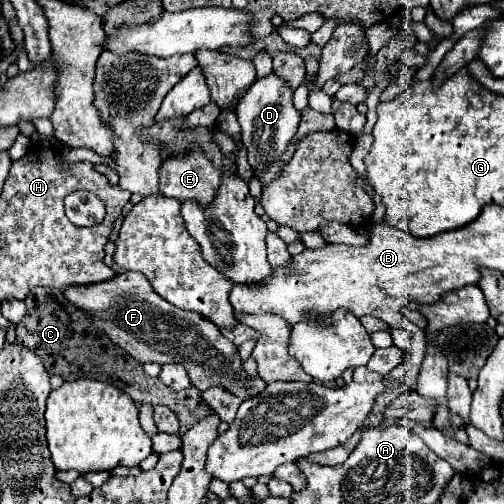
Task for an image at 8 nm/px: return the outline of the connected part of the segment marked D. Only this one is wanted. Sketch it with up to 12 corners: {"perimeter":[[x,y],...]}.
{"perimeter":[[271,73],[235,115],[249,165],[267,187],[299,127],[293,91]]}

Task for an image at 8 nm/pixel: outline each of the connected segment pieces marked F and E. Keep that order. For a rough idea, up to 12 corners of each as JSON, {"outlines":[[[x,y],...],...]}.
{"outlines":[[[145,275],[67,287],[141,363],[179,363],[239,399],[267,383],[205,317],[161,299]],[[201,149],[165,159],[159,191],[209,207],[223,177]]]}

